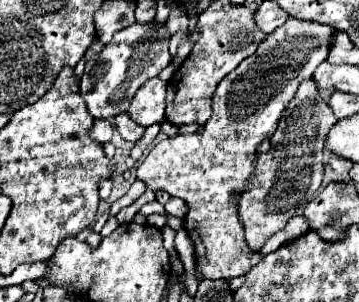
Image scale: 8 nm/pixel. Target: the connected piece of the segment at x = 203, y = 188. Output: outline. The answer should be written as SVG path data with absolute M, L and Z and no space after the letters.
M289 17L279 29L269 33L259 43L259 49L251 57L243 59L229 75L223 77L223 81L217 85L217 91L213 95L213 115L201 131L193 135L177 135L161 141L137 165L137 179L141 179L147 187L151 187L154 191L165 190L169 195L181 197L187 203L189 213L185 215L183 227L195 247L195 277L203 275L211 279L219 279L219 277L233 279L237 275L245 275L253 265L257 265L263 259L259 251L249 251L245 243L243 223L239 219L235 197L239 197L245 191L245 185L253 177L257 147L261 141L273 137L283 111L287 109L289 101L295 95L295 87L303 79L311 79L315 67L327 59L331 31L335 29L329 25Z

